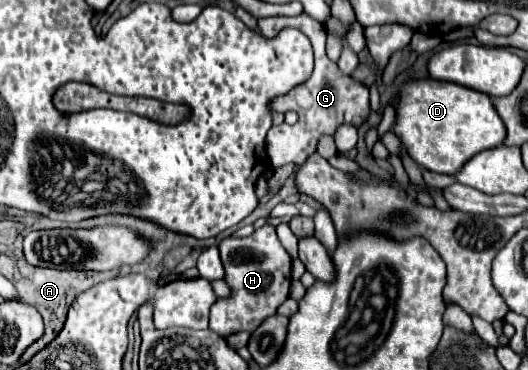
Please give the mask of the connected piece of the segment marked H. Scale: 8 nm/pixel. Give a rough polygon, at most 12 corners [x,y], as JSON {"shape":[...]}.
{"shape":[[272,224],[218,248],[232,296],[222,338],[254,332],[288,298],[292,258]]}

